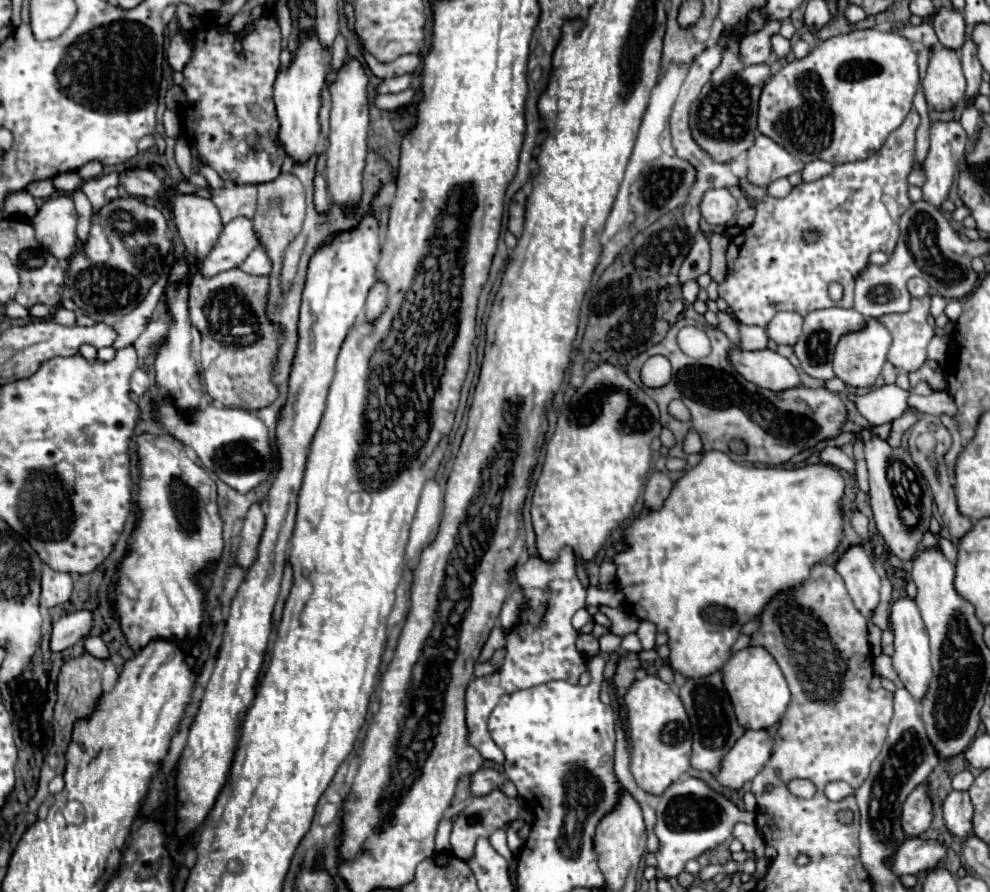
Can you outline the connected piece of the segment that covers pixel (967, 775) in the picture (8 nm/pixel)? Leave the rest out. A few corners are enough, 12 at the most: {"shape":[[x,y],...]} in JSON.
{"shape":[[965,769],[954,776],[954,790],[968,790],[974,782],[972,772]]}

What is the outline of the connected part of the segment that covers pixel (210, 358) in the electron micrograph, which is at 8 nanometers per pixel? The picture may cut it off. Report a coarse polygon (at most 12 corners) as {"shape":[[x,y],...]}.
{"shape":[[268,276],[190,278],[206,392],[226,408],[278,398],[282,328]]}

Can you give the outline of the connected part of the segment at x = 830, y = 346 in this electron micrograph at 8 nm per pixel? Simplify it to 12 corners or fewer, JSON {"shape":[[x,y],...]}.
{"shape":[[826,308],[804,318],[794,354],[806,374],[830,380],[844,332],[864,326],[856,310]]}

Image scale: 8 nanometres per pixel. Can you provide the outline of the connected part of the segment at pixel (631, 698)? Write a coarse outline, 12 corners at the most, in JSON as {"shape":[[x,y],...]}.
{"shape":[[636,680],[622,702],[630,770],[660,796],[690,768],[692,732],[666,682]]}

